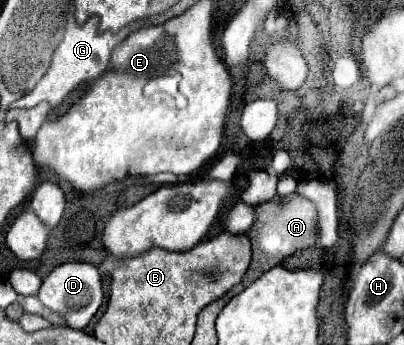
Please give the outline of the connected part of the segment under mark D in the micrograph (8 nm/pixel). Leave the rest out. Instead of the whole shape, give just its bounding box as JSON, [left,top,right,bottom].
[38,261,104,329]

